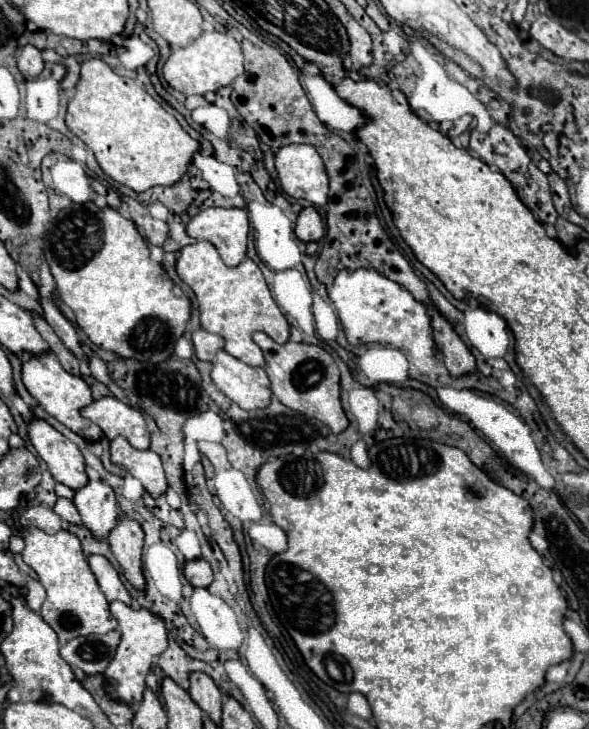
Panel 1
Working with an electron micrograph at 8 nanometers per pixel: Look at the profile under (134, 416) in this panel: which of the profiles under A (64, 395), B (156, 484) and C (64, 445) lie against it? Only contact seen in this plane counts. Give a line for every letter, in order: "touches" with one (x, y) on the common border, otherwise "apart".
A: touches (99, 428)
B: touches (129, 443)
C: apart

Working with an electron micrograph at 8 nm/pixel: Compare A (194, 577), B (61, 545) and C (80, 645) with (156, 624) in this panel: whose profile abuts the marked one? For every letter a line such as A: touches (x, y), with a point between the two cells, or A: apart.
A: apart
B: touches (113, 615)
C: touches (115, 650)

